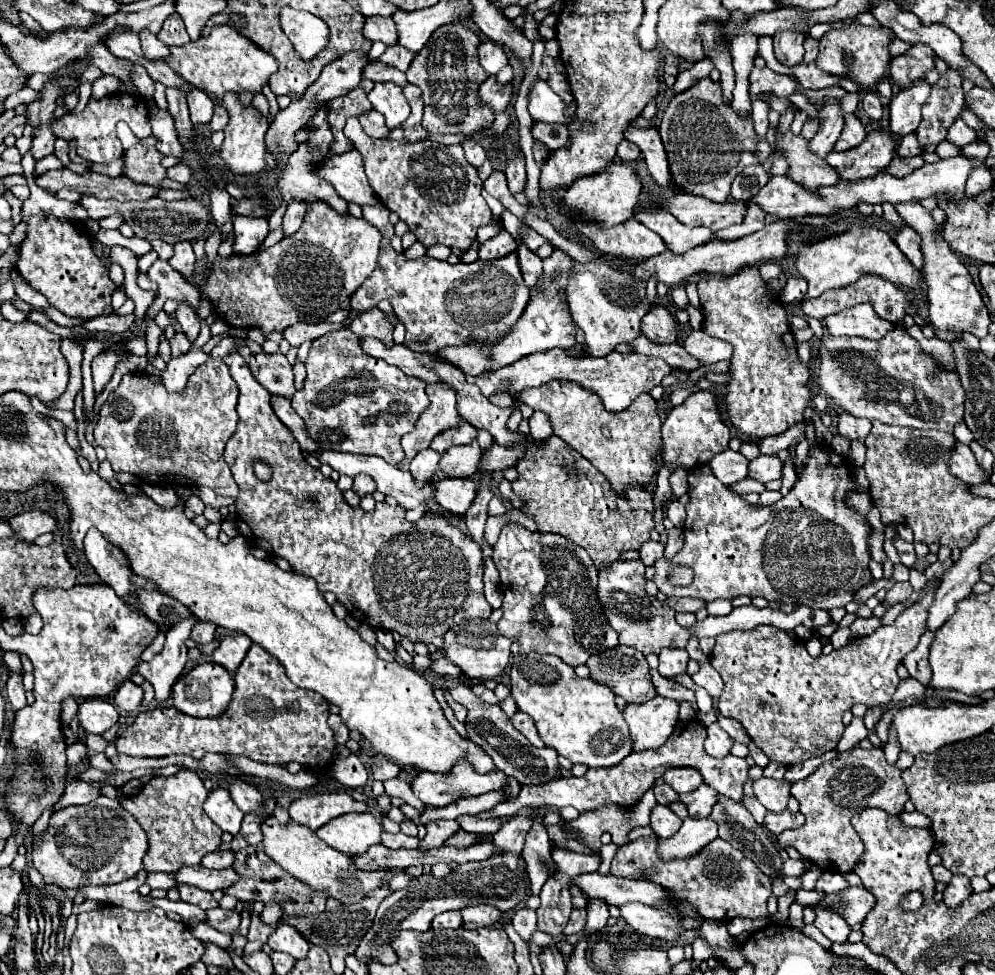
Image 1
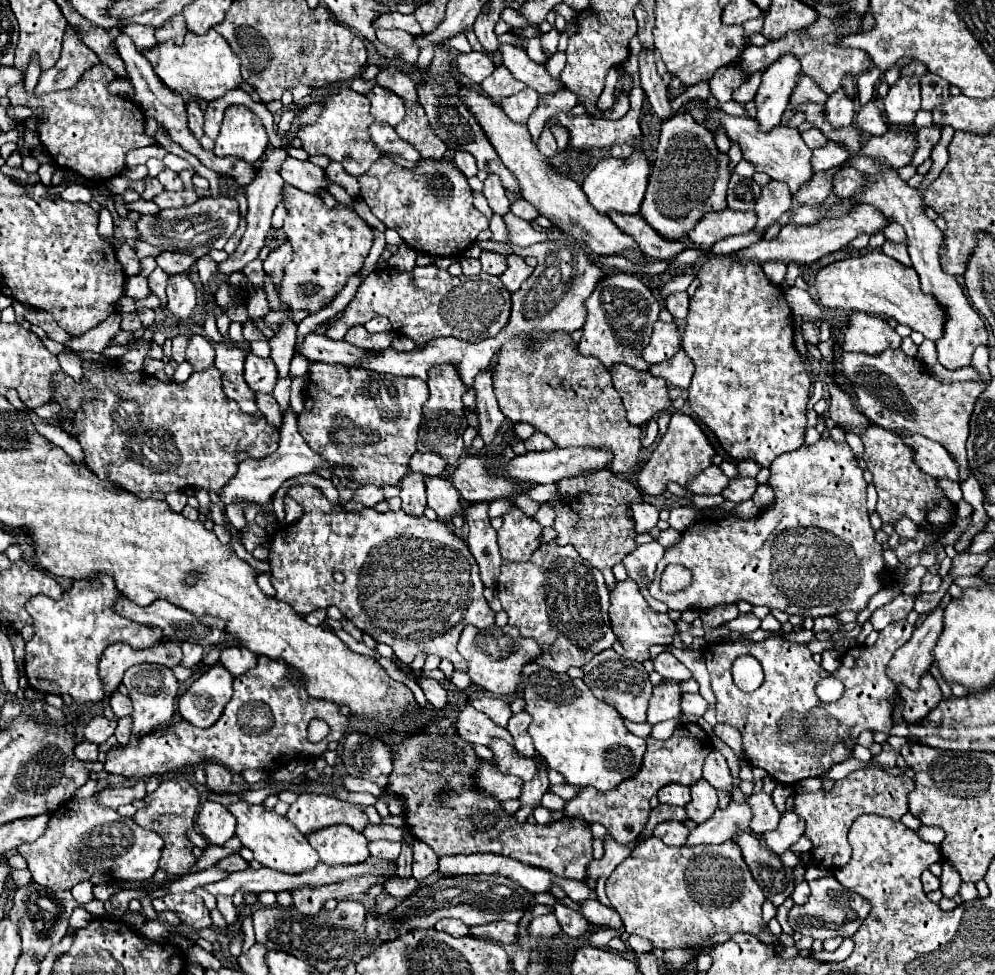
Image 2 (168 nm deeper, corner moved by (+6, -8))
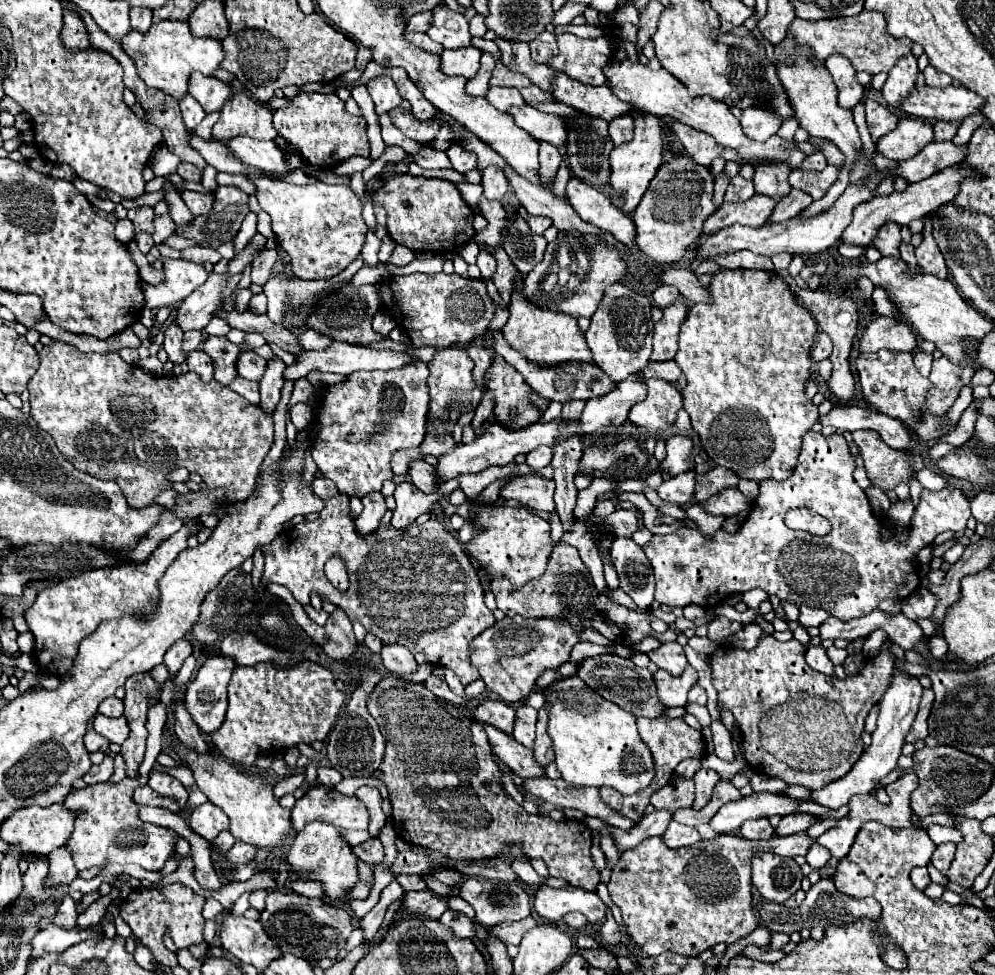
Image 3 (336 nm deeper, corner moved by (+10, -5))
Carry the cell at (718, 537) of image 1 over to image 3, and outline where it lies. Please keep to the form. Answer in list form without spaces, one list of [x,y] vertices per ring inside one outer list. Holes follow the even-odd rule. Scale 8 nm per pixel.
[[[809,431],[803,437],[799,463],[793,475],[787,481],[767,479],[759,483],[761,487],[753,503],[751,515],[735,535],[729,535],[723,529],[719,529],[713,535],[713,541],[705,541],[699,529],[679,529],[671,535],[653,535],[653,539],[647,545],[643,545],[643,551],[655,571],[655,581],[657,581],[655,599],[669,607],[687,607],[695,603],[695,605],[701,605],[703,609],[713,609],[733,593],[745,593],[749,589],[761,587],[769,595],[777,595],[781,601],[821,607],[839,621],[851,621],[877,609],[881,599],[891,597],[901,601],[909,597],[919,587],[919,569],[913,565],[913,559],[923,547],[933,545],[933,539],[939,533],[965,531],[967,519],[971,517],[969,499],[961,489],[953,485],[947,485],[941,491],[923,489],[919,495],[917,513],[909,525],[907,539],[905,541],[883,539],[881,517],[877,517],[871,511],[867,495],[853,479],[853,469],[855,469],[855,461],[843,435],[823,437],[821,433]],[[795,507],[807,507],[811,511],[817,511],[825,519],[829,519],[833,525],[831,533],[825,537],[813,537],[809,533],[789,529],[783,523],[783,517],[789,509],[795,509]],[[675,563],[681,563],[683,569],[681,571],[675,569]]]

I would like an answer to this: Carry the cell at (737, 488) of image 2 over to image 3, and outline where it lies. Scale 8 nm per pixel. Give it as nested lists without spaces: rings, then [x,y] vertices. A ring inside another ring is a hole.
[[[725,489],[725,491],[709,497],[707,501],[701,501],[699,505],[709,515],[721,515],[721,517],[739,515],[739,513],[749,509],[749,501],[747,501],[747,497],[739,489]]]

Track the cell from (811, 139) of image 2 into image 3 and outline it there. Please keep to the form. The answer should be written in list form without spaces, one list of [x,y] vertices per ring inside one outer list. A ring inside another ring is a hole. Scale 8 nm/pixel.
[[[811,139],[811,143],[817,143],[817,145],[821,145],[821,153],[825,155],[825,159],[827,159],[827,163],[829,165],[837,165],[837,167],[843,167],[843,161],[845,161],[845,157],[841,155],[841,151],[833,145],[833,143],[825,143],[823,139]]]

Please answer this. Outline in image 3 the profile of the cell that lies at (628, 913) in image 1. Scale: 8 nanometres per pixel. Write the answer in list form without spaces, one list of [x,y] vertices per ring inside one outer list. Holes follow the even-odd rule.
[[[539,885],[535,891],[535,911],[547,921],[559,921],[567,913],[581,911],[589,923],[599,923],[605,919],[607,905],[597,897],[595,891],[585,891],[579,887],[549,887]]]

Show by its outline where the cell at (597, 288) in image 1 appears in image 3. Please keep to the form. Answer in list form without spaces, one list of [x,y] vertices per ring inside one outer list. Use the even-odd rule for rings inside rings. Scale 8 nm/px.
[[[615,283],[607,287],[599,309],[591,317],[591,327],[585,331],[587,345],[593,353],[593,361],[613,379],[623,381],[631,373],[641,373],[649,363],[653,353],[651,347],[653,337],[653,319],[651,319],[651,303],[645,295],[631,291],[625,283]]]

